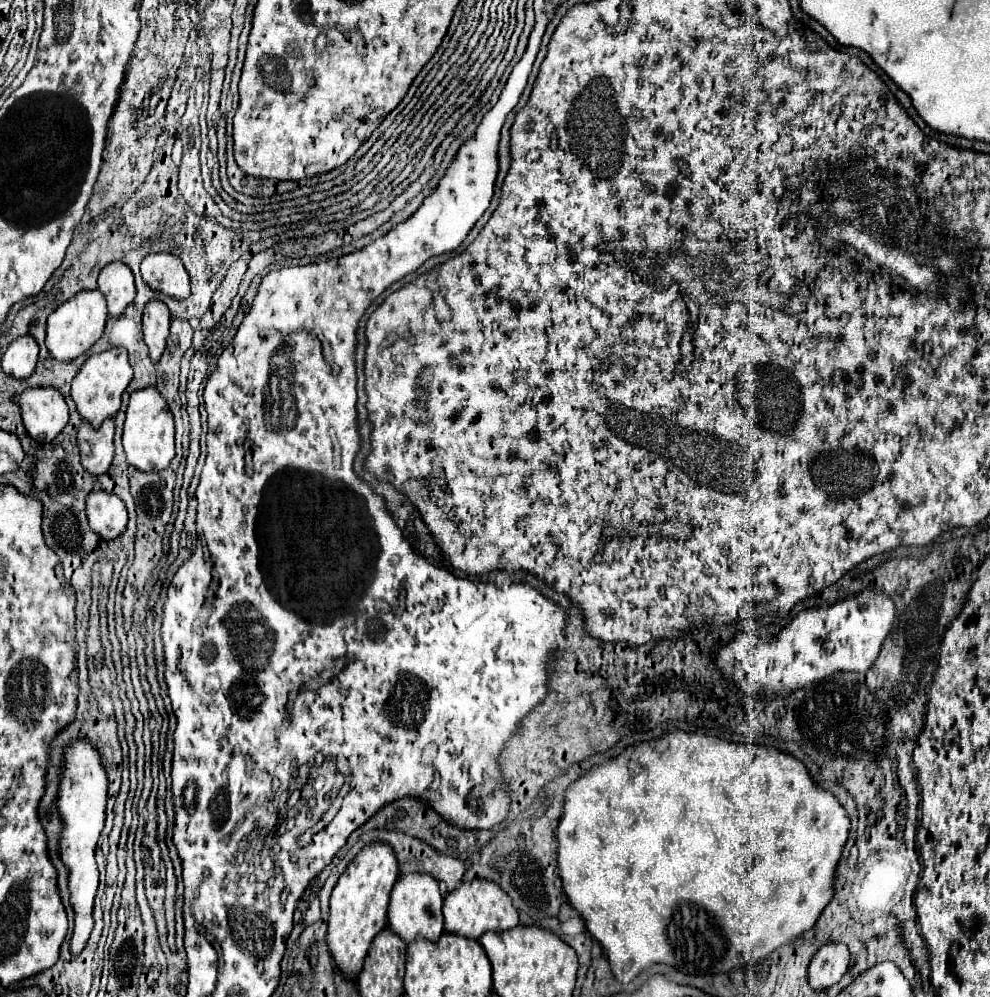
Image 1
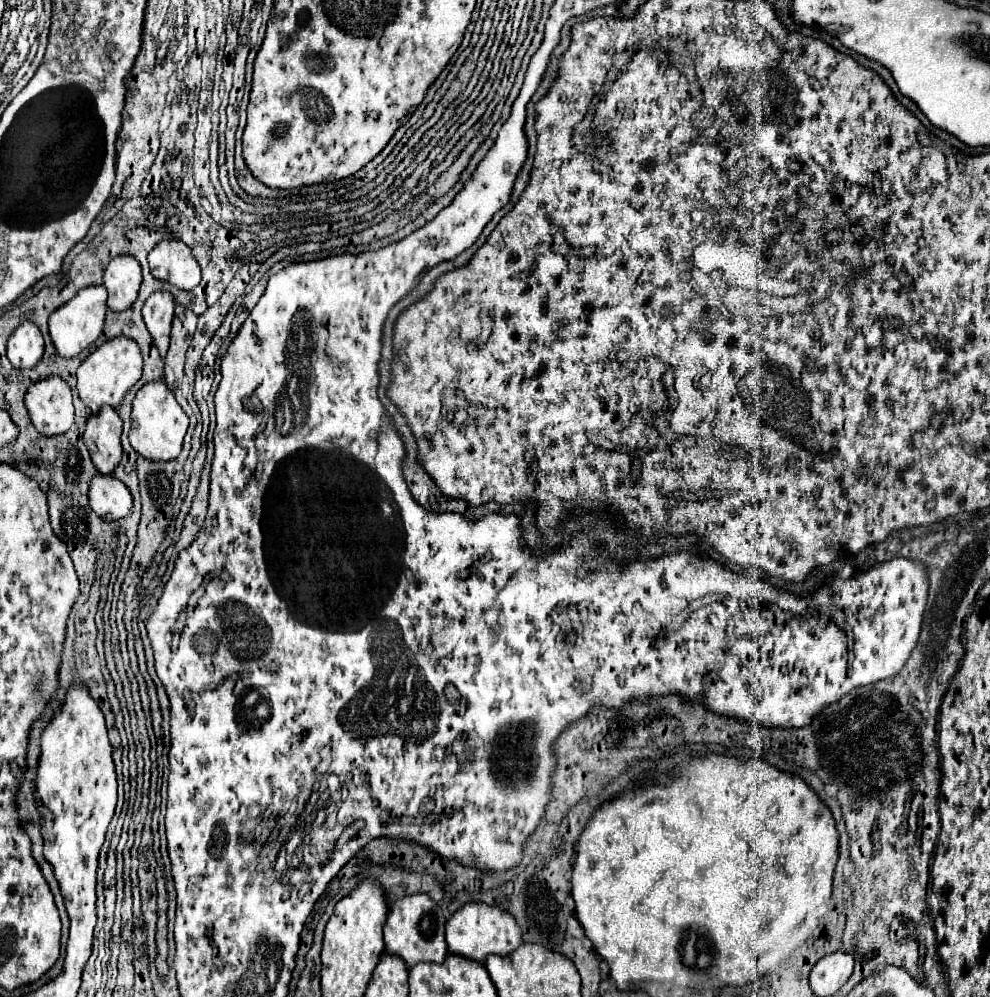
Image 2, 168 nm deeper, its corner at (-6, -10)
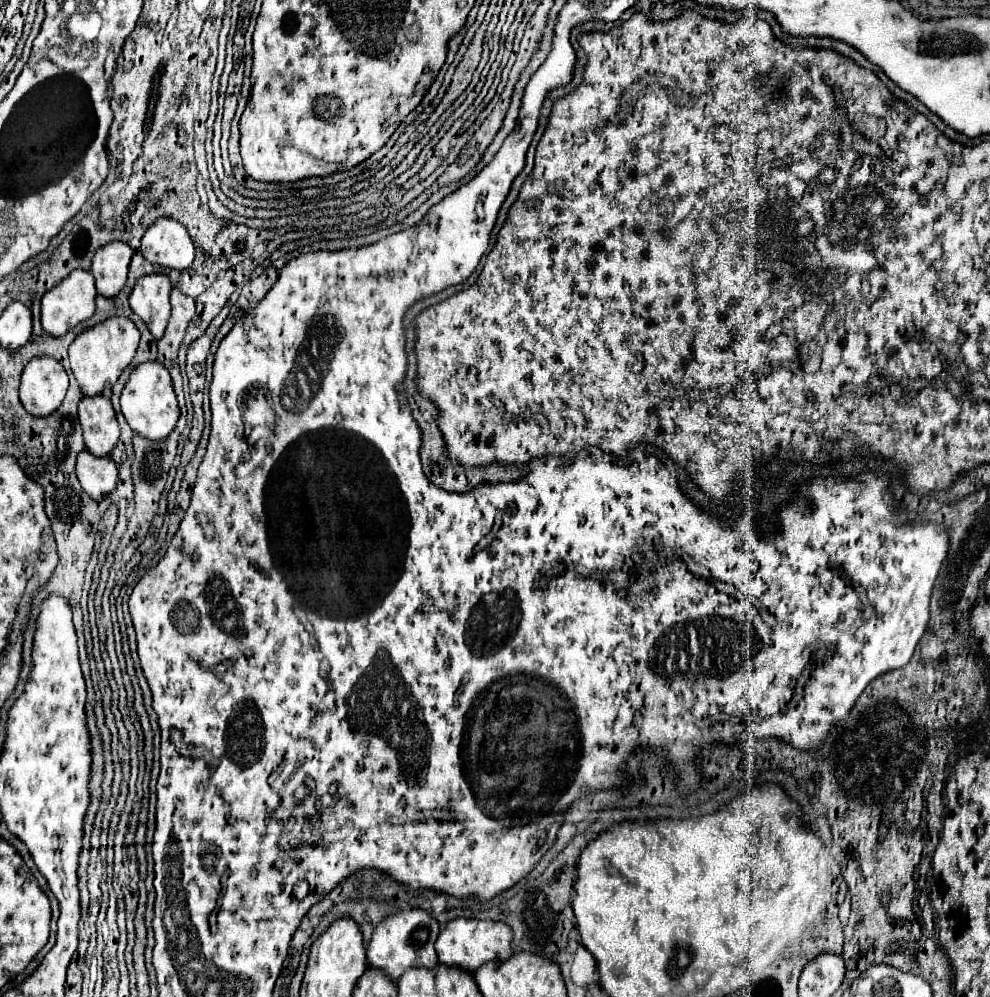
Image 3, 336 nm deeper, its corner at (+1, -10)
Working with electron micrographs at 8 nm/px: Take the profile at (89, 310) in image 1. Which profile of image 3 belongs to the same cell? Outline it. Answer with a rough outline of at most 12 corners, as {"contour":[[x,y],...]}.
{"contour":[[74,270],[42,298],[42,326],[62,336],[94,314],[96,286]]}

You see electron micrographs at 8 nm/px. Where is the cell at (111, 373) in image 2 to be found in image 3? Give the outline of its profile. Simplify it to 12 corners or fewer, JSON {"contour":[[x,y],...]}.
{"contour":[[108,318],[70,344],[84,396],[106,394],[136,354],[130,318]]}

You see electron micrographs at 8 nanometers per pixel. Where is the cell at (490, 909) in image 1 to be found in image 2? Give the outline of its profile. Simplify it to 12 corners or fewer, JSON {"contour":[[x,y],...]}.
{"contour":[[465,904],[447,922],[451,954],[483,962],[523,942],[509,912]]}

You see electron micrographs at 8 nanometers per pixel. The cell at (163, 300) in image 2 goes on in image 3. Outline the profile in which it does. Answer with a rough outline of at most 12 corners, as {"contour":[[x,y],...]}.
{"contour":[[154,272],[138,278],[132,310],[156,340],[170,318],[170,278]]}

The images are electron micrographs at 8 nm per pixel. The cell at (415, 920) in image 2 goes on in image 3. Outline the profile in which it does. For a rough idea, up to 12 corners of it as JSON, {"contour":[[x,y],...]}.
{"contour":[[424,910],[384,918],[370,968],[398,980],[438,964],[438,922]]}

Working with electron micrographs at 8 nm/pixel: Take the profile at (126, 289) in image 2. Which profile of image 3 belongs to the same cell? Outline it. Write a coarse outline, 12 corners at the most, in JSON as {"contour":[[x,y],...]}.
{"contour":[[110,242],[94,252],[90,272],[98,294],[124,288],[130,244]]}

